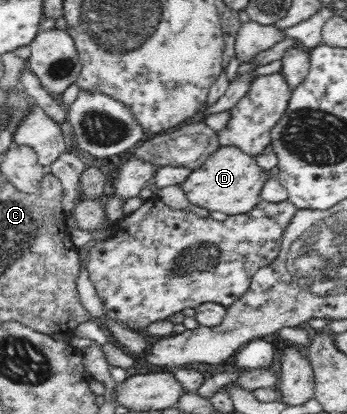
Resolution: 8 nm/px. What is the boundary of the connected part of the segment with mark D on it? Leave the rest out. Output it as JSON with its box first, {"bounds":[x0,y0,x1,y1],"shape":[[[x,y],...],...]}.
{"bounds":[176,146,268,215],"shape":[[[227,146],[218,147],[198,170],[191,171],[184,182],[176,185],[181,187],[191,204],[206,208],[211,213],[236,215],[250,212],[261,201],[260,190],[266,180],[268,173],[258,166],[255,156],[236,146]]]}

